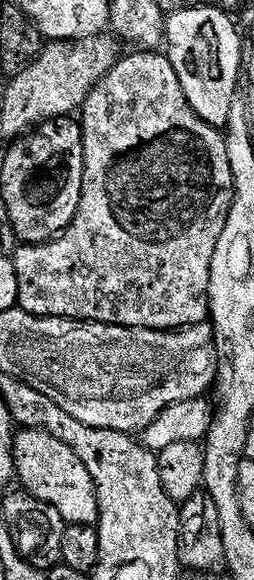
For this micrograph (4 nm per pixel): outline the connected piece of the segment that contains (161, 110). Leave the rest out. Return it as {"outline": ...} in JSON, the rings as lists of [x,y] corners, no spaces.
{"outline":[[[133,53],[130,57],[123,58],[117,66],[115,64],[112,66],[112,75],[113,86],[110,89],[98,88],[90,94],[83,106],[83,116],[79,121],[85,142],[85,182],[81,193],[81,206],[71,228],[73,233],[77,232],[73,266],[65,273],[50,273],[42,266],[40,260],[33,258],[32,261],[29,257],[25,258],[23,263],[21,261],[21,265],[23,269],[24,267],[29,269],[29,275],[24,274],[20,278],[20,284],[16,286],[16,302],[42,319],[64,319],[70,323],[96,323],[98,326],[117,325],[113,327],[121,331],[133,329],[172,331],[208,322],[210,320],[208,276],[212,269],[212,256],[215,245],[228,223],[234,199],[231,164],[227,159],[226,134],[218,126],[208,125],[200,113],[189,106],[187,95],[179,83],[179,75],[175,75],[168,56],[161,54],[160,57],[157,53]]]}

